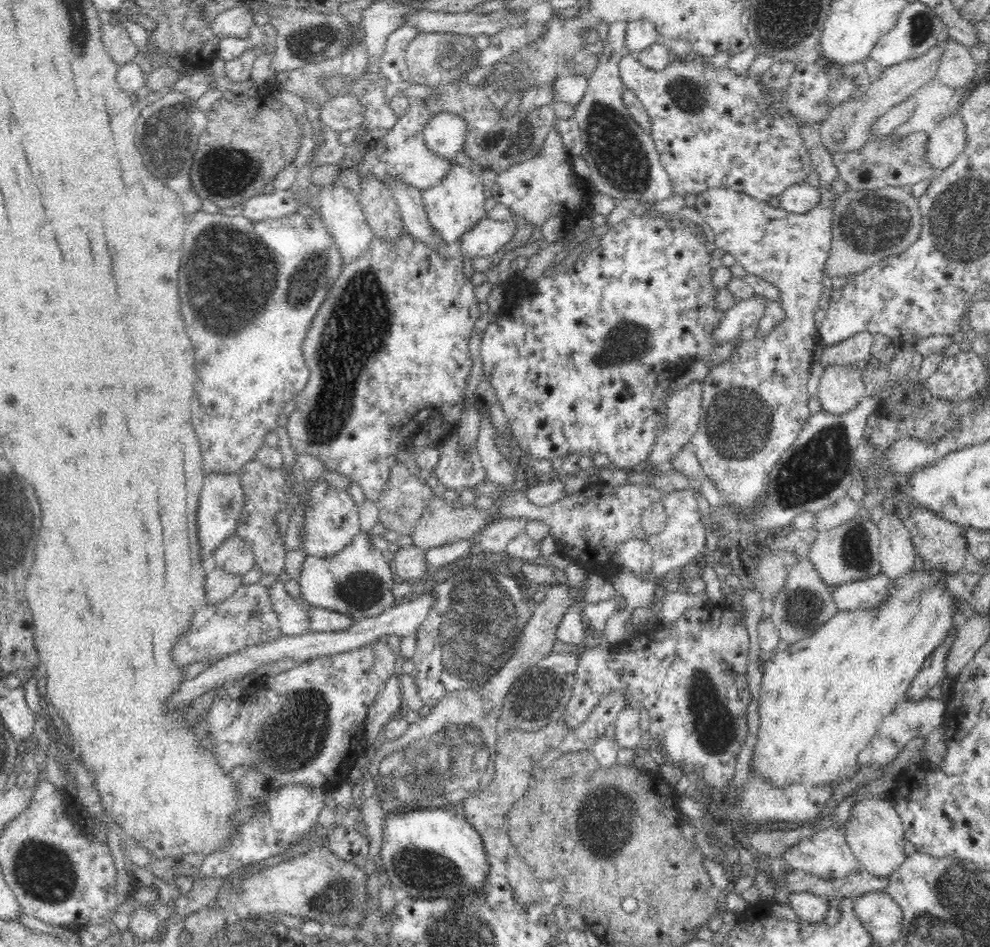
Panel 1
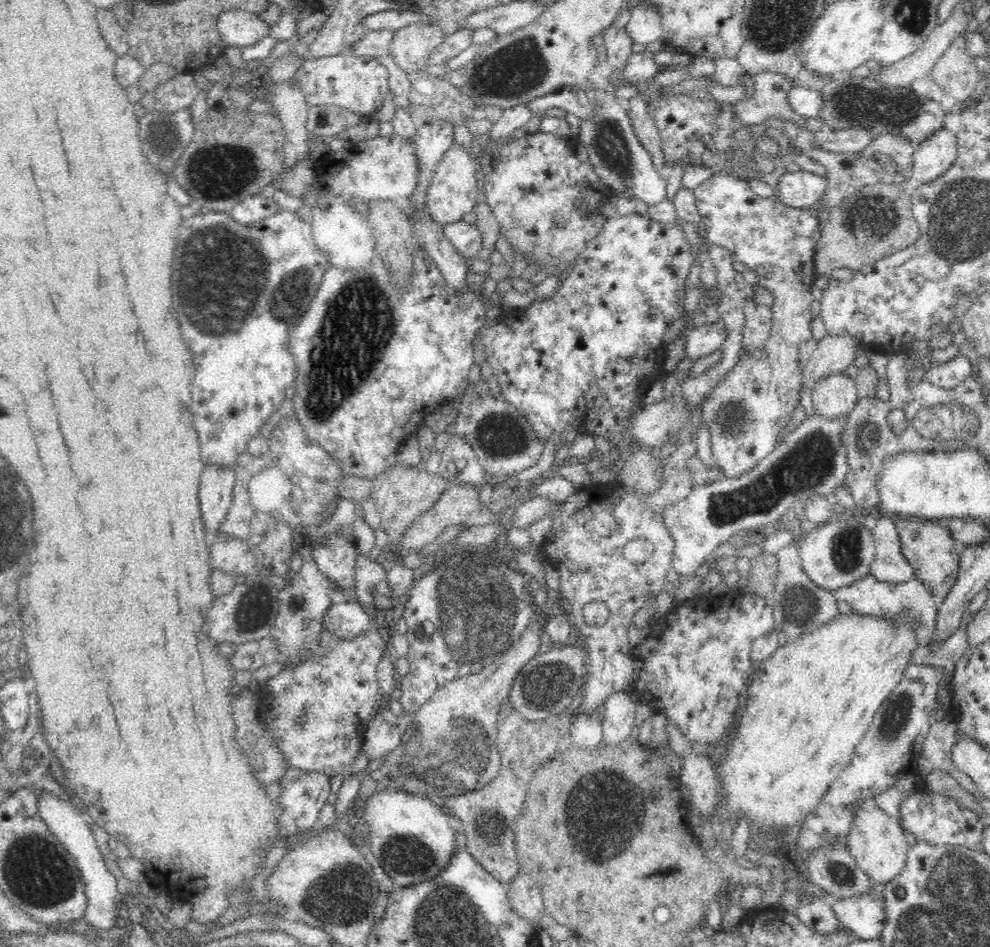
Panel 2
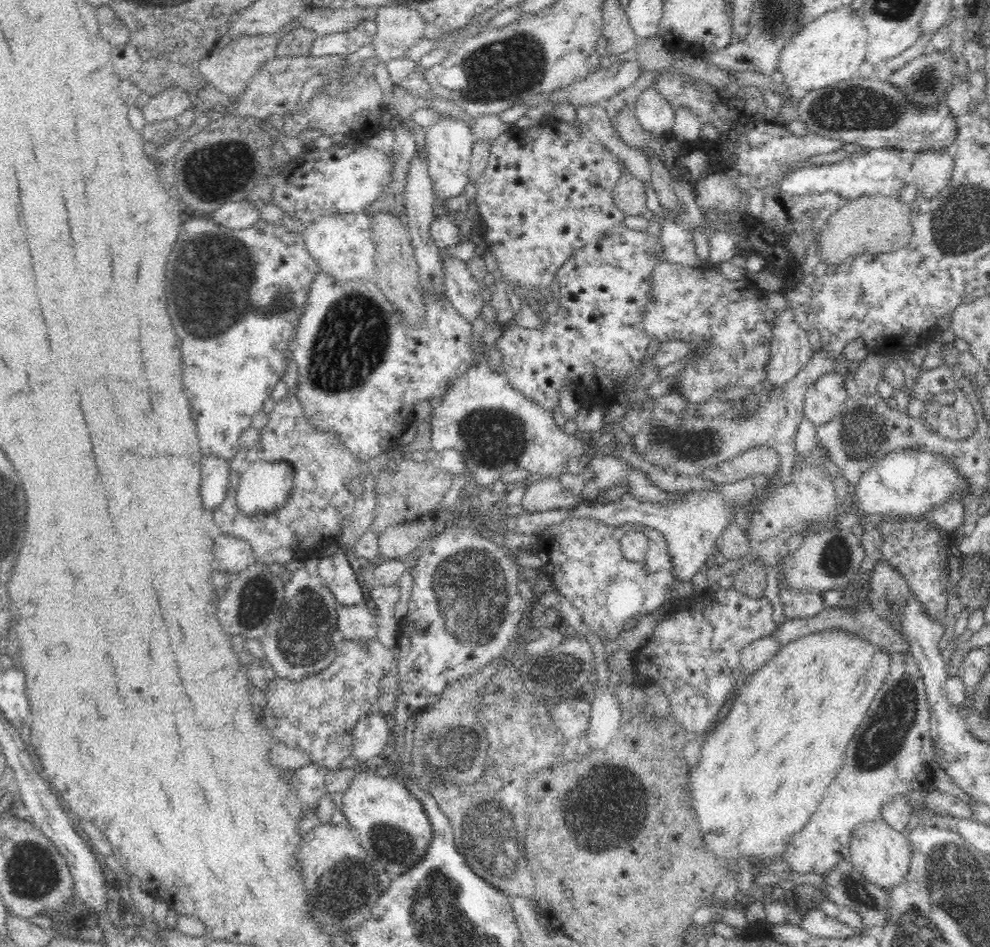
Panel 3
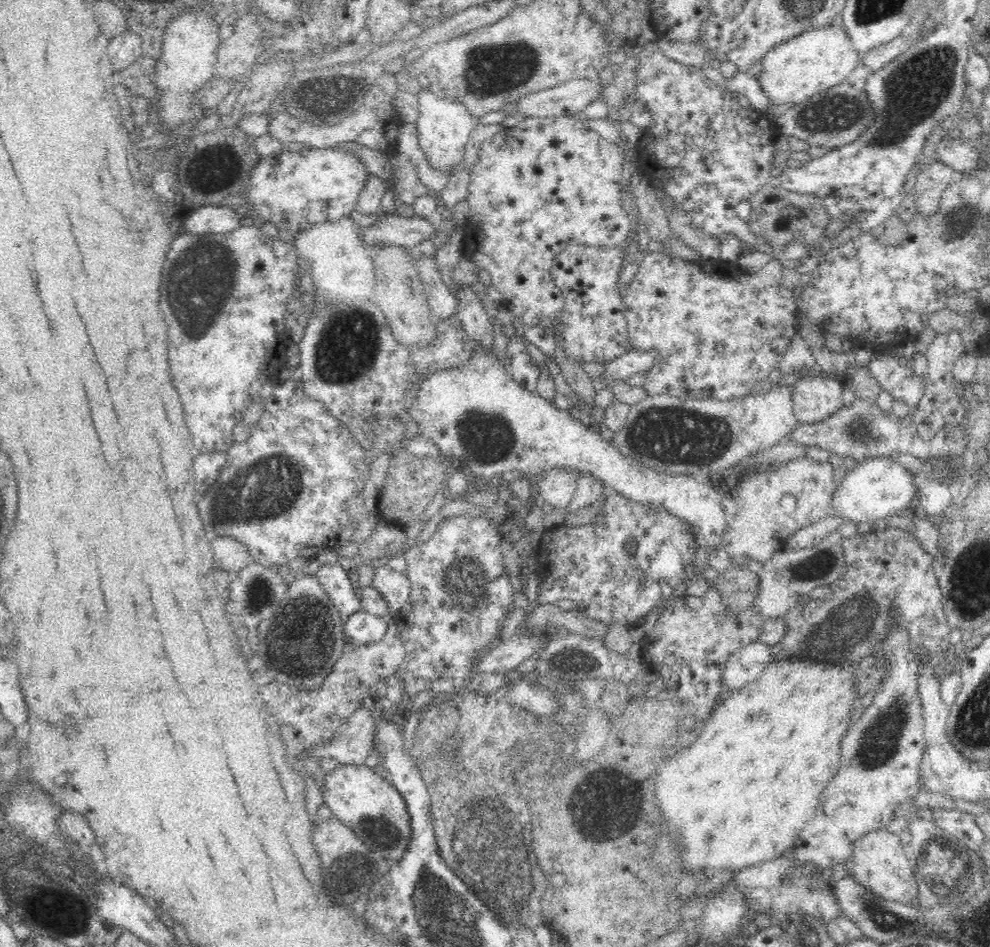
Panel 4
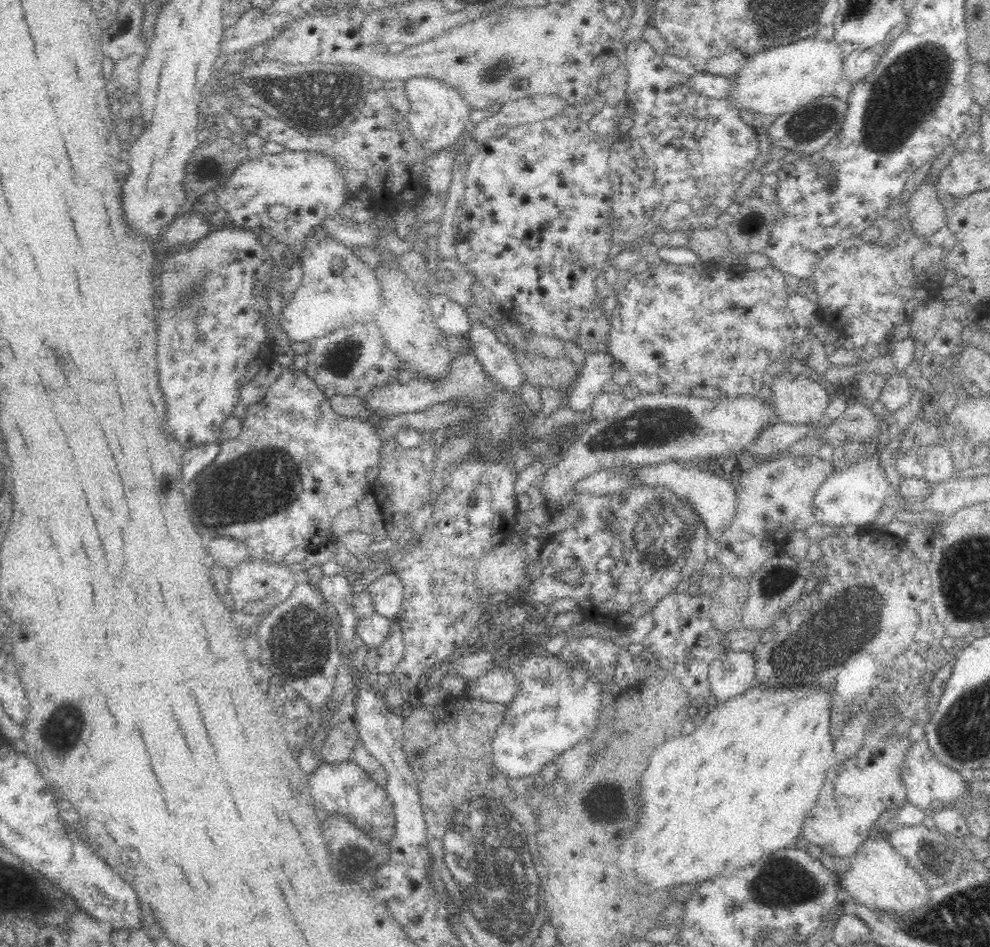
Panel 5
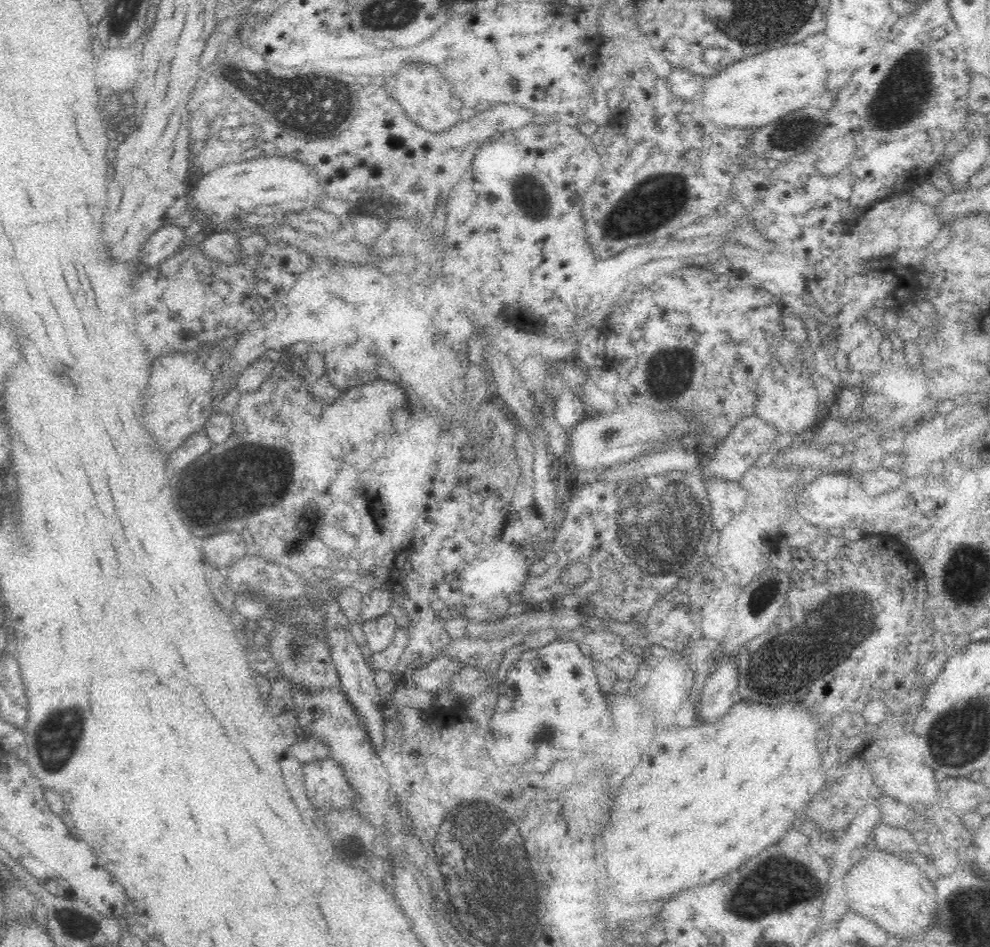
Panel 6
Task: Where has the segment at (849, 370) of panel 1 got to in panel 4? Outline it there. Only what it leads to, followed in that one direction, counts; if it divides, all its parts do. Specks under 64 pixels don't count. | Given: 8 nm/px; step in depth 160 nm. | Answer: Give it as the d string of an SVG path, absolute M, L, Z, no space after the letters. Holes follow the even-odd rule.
M800 375L794 378L791 391L794 414L800 423L824 420L844 407L842 383L830 375Z

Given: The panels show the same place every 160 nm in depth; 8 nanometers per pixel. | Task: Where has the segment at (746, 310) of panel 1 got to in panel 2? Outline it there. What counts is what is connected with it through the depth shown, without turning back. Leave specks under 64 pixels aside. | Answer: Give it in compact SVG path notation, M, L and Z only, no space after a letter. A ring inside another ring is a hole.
M721 317L717 323L708 324L698 321L693 329L686 335L685 357L693 361L707 354L712 354L722 348L726 342L727 330Z

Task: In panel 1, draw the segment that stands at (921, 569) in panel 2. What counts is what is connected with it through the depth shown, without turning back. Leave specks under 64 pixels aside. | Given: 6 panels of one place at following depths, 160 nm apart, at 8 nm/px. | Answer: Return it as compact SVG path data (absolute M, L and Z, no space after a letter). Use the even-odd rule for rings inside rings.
M923 506L913 507L911 515L903 519L905 527L912 535L912 543L916 555L922 558L926 568L936 572L944 571L946 575L955 576L964 566L964 560L968 556L968 542L966 540L966 527L952 523L940 514L936 514Z

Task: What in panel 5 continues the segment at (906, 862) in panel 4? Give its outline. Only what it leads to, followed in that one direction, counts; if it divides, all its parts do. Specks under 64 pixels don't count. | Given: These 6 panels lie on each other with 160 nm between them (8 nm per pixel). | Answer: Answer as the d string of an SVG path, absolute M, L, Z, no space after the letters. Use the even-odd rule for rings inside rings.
M887 828L864 841L852 858L841 866L839 885L844 899L853 899L862 906L896 914L912 912L930 900L930 888L917 868L890 843Z

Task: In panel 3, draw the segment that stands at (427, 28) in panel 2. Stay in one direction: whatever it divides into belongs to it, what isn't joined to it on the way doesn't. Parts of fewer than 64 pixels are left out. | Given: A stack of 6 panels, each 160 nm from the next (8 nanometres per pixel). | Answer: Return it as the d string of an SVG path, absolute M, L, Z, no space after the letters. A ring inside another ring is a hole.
M379 6L375 18L376 34L373 38L376 61L385 64L389 60L406 57L406 51L418 40L424 37L427 20L417 11L406 7Z

